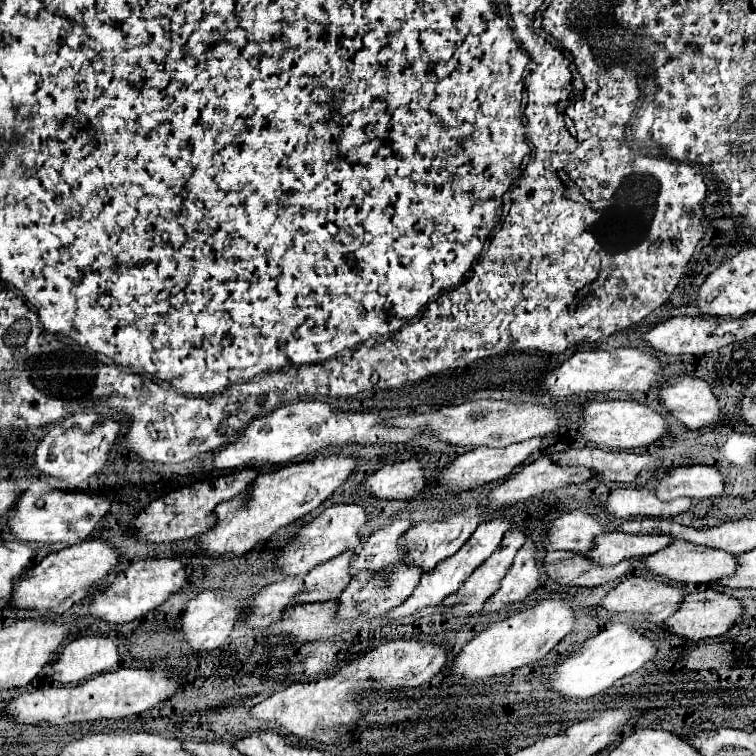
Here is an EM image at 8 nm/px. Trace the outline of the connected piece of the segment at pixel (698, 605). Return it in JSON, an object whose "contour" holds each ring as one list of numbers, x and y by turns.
{"contour":[[707,588,705,592,687,594,685,600,681,602,681,606,677,608,677,612,673,616,669,616,665,622,661,622,661,628,673,636,679,636,685,640,703,640,703,638,721,636,723,632,727,632,737,622,741,612,743,612,743,608,741,608,739,600,735,600,727,594,721,594,713,588]]}

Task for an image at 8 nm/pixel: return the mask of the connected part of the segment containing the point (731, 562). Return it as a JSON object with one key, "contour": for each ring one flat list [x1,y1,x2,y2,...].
{"contour":[[675,540,669,546,665,546,663,550,641,558,643,568,653,574,659,576,667,582,679,582,679,584,709,584,715,578,721,578,723,574,731,574,731,570,735,570,735,556,721,552,721,550,707,550,703,546,695,546,687,540]]}

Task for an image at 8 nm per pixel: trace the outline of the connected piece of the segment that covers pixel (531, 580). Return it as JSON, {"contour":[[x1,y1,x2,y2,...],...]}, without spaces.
{"contour":[[527,540,523,548,517,552,511,570,501,582,501,588,487,600,487,606,483,606,481,614,501,612,509,604,523,602,537,588,541,570,539,570,535,552,537,552,537,546,533,544,533,540]]}

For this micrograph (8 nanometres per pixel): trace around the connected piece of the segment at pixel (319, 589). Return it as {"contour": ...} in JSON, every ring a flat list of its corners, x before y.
{"contour":[[351,550,341,554,339,558,333,558,331,562,319,564,313,568,307,576,303,576,303,588,295,596,295,602,327,602,341,594,341,590,347,586,349,572,347,564,351,562]]}

